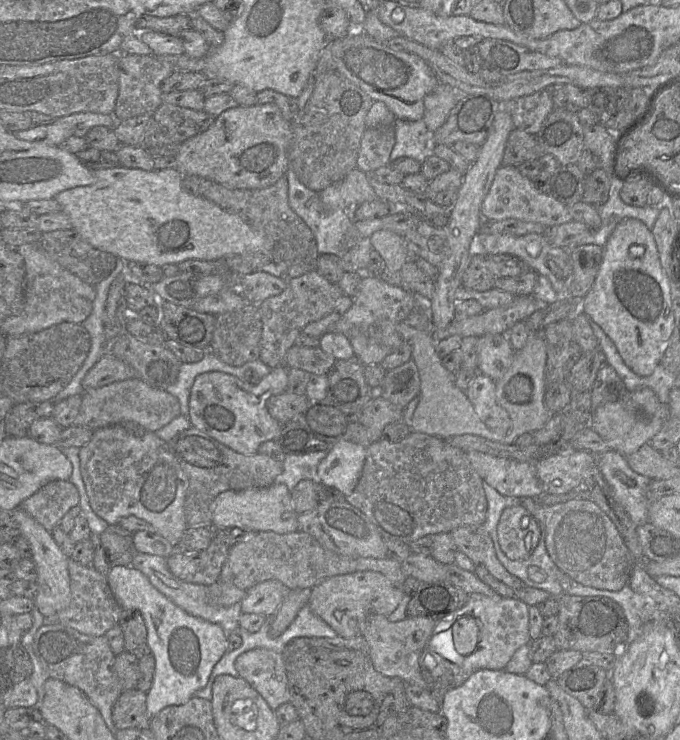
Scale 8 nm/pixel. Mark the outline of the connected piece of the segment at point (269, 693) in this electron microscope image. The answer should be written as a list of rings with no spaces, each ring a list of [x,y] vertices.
[[[255,648],[239,655],[235,662],[239,677],[245,679],[276,710],[290,701],[288,678],[282,653]]]

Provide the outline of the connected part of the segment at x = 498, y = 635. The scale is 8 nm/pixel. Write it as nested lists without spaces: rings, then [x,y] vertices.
[[[480,593],[469,594],[468,601],[461,609],[447,616],[440,622],[456,622],[464,615],[473,617],[480,629],[478,647],[465,656],[462,662],[463,677],[468,679],[481,669],[503,670],[515,651],[529,644],[529,606],[515,597],[486,596]]]

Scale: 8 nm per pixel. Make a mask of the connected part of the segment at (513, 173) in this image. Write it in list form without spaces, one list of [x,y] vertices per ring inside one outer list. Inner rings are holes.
[[[501,165],[495,174],[492,185],[481,206],[482,219],[486,221],[502,221],[513,218],[527,222],[540,223],[548,228],[572,221],[565,206],[551,195],[540,192],[534,181],[523,176],[517,166]]]

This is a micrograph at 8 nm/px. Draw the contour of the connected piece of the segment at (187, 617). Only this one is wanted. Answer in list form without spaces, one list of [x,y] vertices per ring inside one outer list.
[[[131,566],[111,567],[106,578],[119,606],[138,610],[144,619],[147,644],[155,659],[153,683],[146,696],[149,717],[167,706],[185,704],[206,686],[214,666],[228,651],[228,633],[218,624],[185,612]]]

